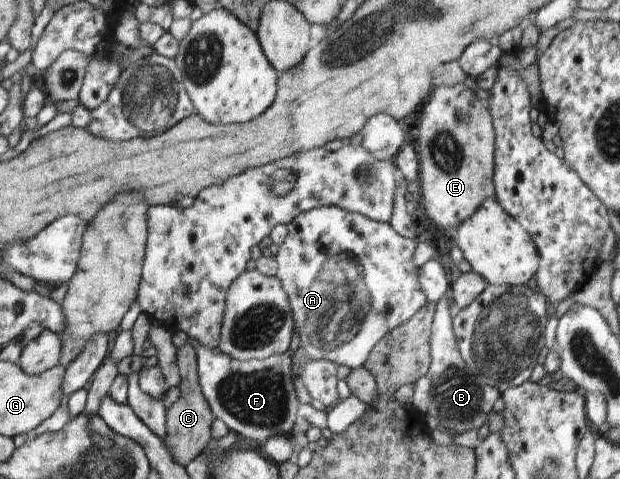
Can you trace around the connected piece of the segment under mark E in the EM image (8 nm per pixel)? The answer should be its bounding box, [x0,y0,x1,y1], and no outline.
[416,84,495,232]

